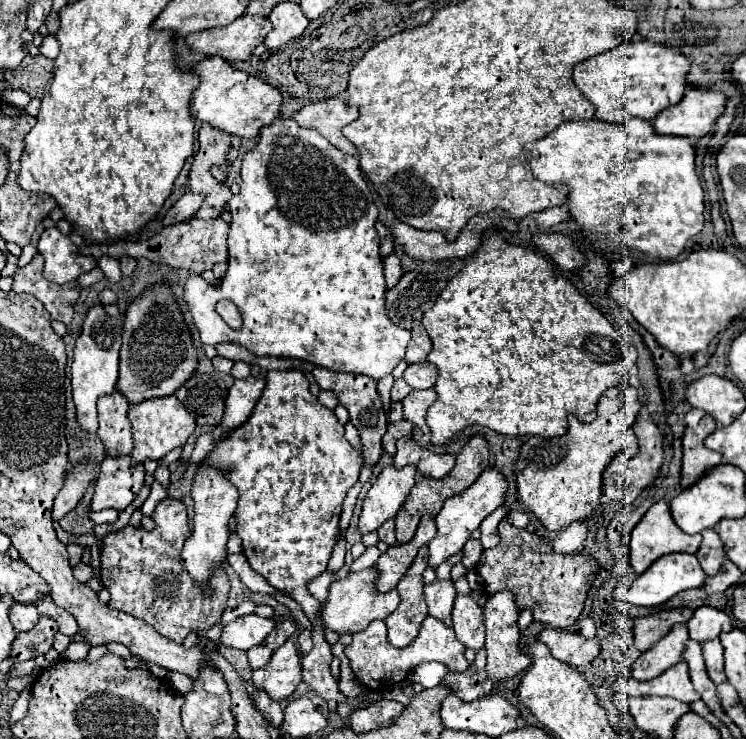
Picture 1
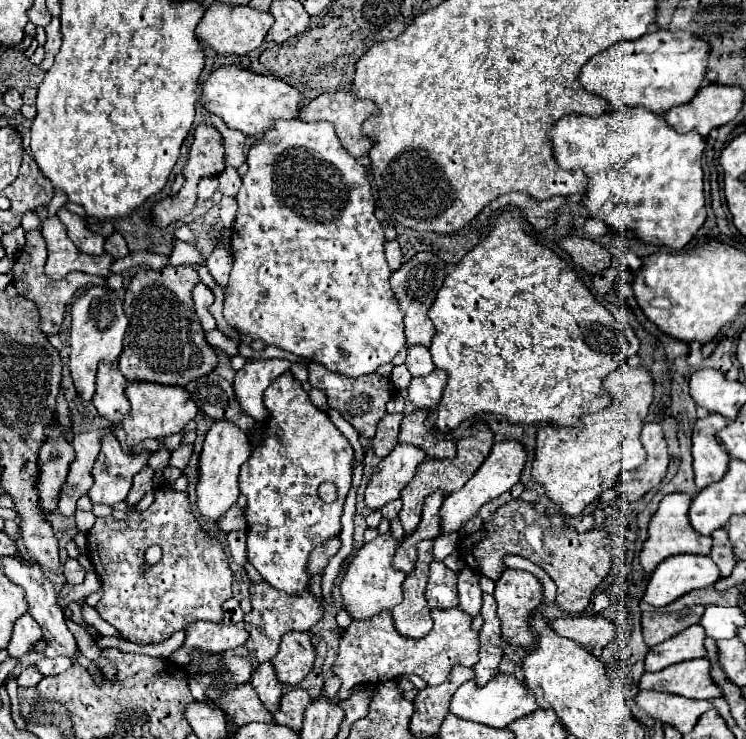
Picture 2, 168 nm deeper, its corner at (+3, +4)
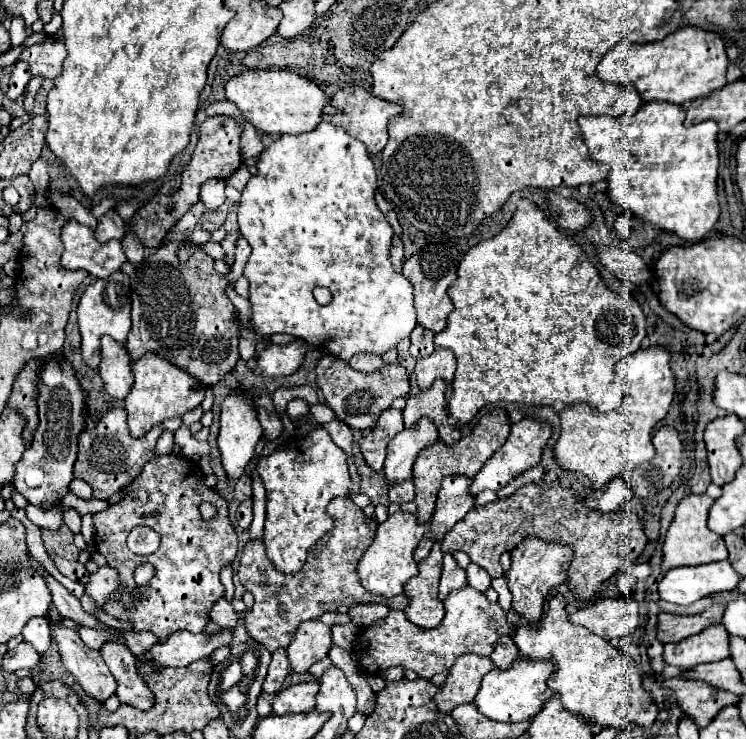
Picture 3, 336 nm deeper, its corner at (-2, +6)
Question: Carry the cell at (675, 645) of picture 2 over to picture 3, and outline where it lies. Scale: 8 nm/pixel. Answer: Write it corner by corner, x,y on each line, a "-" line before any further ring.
722,624
712,626
692,638
684,638
678,644
664,646
666,664
692,668
704,662
716,662
730,656
730,634

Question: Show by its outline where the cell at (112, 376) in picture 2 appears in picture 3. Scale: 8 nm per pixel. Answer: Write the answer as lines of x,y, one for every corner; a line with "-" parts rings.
110,336
102,338
100,376
104,380
106,392
116,400
126,398
134,384
134,374
130,370
130,354
126,346

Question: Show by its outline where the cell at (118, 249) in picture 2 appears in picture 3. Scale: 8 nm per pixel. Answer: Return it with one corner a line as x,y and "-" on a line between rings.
116,210
106,212
102,218
98,218
98,226
96,226
96,238
100,242
108,242
112,238
122,240
124,236
124,220
118,216

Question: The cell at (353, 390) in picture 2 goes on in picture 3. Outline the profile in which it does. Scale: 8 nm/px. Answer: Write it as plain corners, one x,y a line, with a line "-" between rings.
322,356
316,364
316,382
322,388
326,404
334,410
336,418
356,430
370,430
376,424
376,418
390,408
394,398
408,396
410,392
410,374
400,362
384,364
374,374
364,374
350,368
336,356

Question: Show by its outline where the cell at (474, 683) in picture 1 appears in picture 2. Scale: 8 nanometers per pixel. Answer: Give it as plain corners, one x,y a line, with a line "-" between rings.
483,594
481,616
485,622
479,630
479,662
473,666
473,680
477,686
485,686
493,678
503,656
503,642
499,640
499,620
495,616
493,595

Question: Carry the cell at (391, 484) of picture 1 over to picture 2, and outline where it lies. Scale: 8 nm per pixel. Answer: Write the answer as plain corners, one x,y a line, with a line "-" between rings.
397,444
389,456
385,456
371,482
365,490
365,504
369,510
381,510
387,502
399,498
399,492
413,480
417,466
425,460
425,452
421,448
409,444

